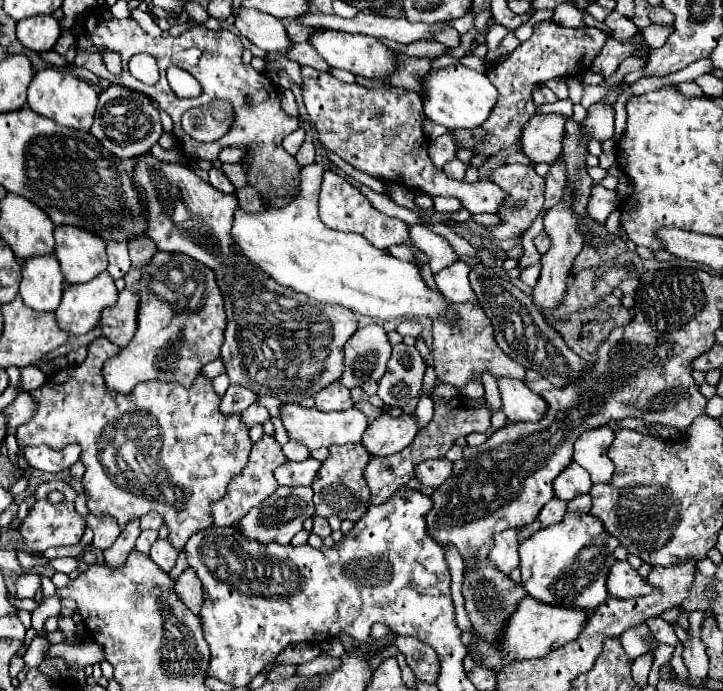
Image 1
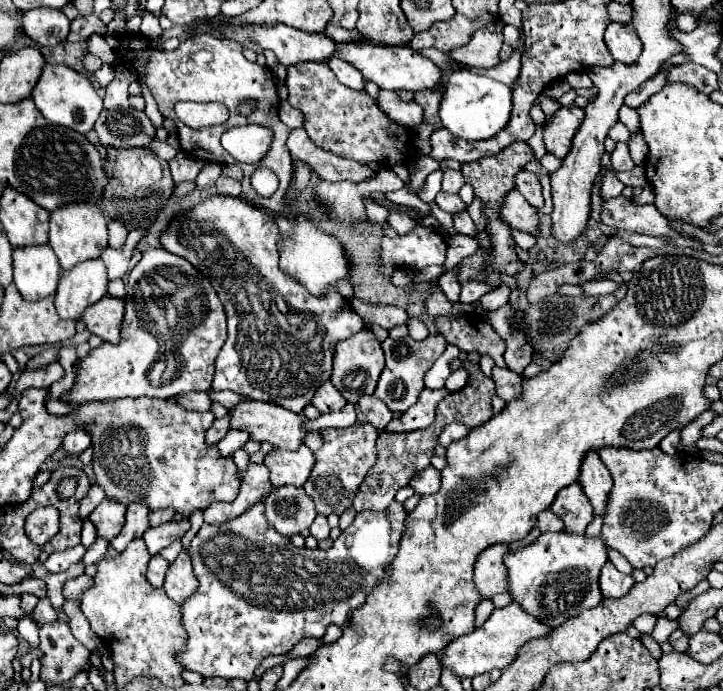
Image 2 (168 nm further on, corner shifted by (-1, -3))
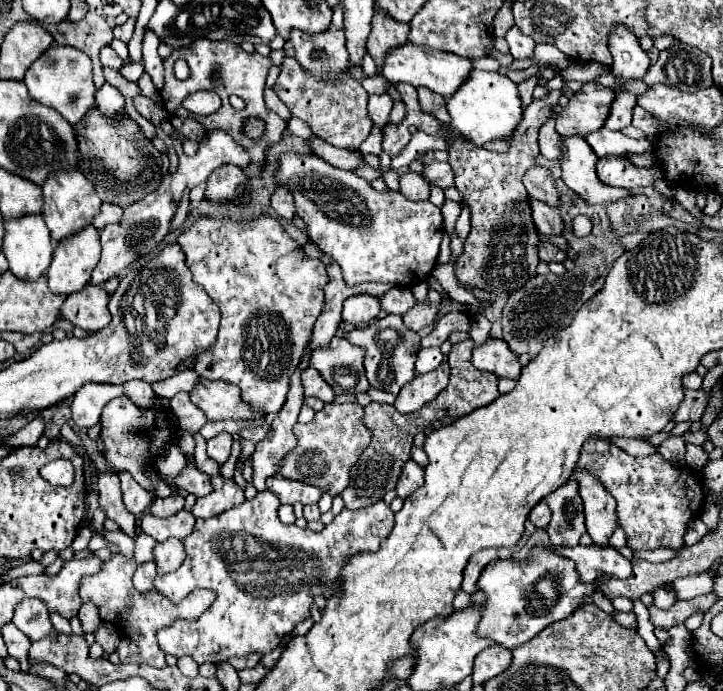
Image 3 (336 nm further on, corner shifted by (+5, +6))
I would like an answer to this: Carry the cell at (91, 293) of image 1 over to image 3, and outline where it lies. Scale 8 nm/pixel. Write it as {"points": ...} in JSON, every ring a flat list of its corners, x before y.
{"points":[[90,224,90,228,82,228,78,236,70,236,70,240,62,240,62,244,56,244,52,264,48,268,48,286,54,294,72,294,82,290,90,282,90,272,94,264,98,264,100,256,100,236,98,230]]}

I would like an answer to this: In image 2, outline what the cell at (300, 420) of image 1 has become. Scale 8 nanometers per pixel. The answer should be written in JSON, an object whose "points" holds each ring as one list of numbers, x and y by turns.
{"points":[[244,401,230,413,230,423,238,423,238,429,248,431,254,441,268,441,278,449,298,449,310,433,310,429,304,429,304,415,288,413,288,409,280,409,280,405,272,403]]}

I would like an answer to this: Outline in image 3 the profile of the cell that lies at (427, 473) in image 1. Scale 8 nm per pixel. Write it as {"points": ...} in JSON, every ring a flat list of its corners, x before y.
{"points":[[408,460,408,462,404,464,404,468,402,468,402,476,400,476,394,492,396,492,398,498,404,500,404,498,408,498,414,490,418,490,422,484,424,484,424,468,418,466,416,462]]}

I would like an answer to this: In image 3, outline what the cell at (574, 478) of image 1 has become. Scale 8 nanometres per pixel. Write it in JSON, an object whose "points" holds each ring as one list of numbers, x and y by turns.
{"points":[[570,478,562,488,556,488,544,500,552,510,552,520,548,524,550,542,556,546,578,546,578,540,586,532,582,498,578,494,578,482]]}

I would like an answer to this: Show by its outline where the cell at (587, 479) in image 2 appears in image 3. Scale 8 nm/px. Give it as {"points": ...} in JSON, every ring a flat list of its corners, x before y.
{"points":[[578,472,574,476,580,486,580,496,584,500,586,528,594,544,606,548,610,546,610,536,618,528,616,516,616,500,606,492,602,482,588,472]]}

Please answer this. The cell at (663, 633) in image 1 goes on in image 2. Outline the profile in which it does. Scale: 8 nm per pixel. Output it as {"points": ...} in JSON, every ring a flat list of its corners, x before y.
{"points":[[676,629,670,637,668,637,668,643,674,647,674,651,686,651,688,649,688,637,684,635,684,631]]}

